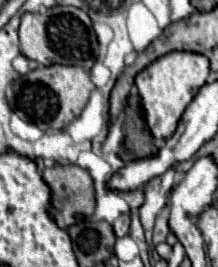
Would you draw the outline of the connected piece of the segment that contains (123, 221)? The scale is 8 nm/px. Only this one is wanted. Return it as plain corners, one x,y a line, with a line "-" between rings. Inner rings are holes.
122,213
116,221
114,221
114,233
118,235
118,237
124,237
126,233
128,233
128,229
130,229
130,215
128,213

